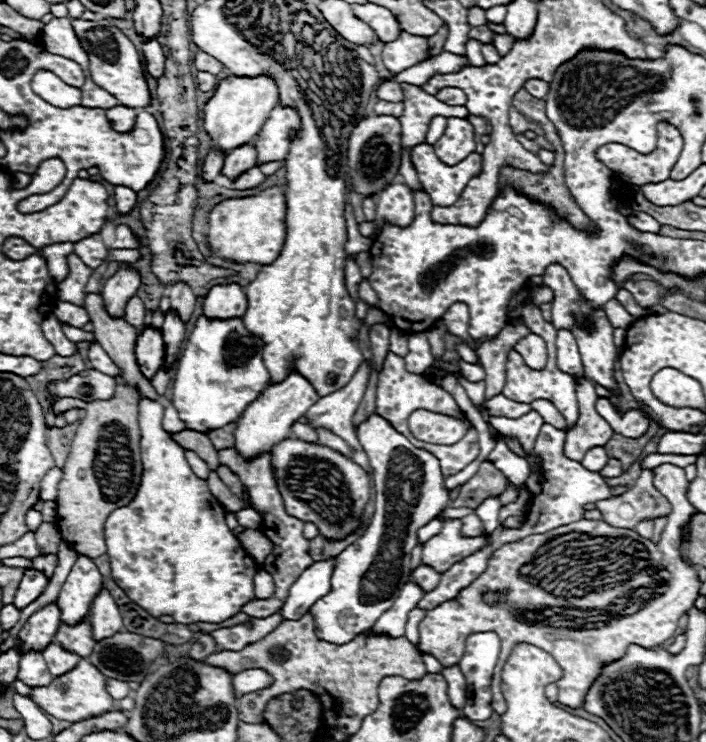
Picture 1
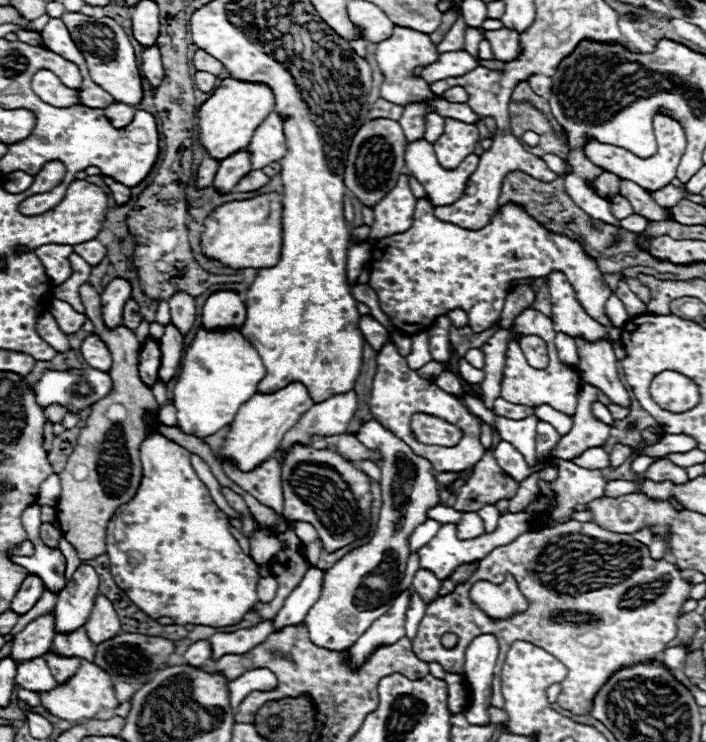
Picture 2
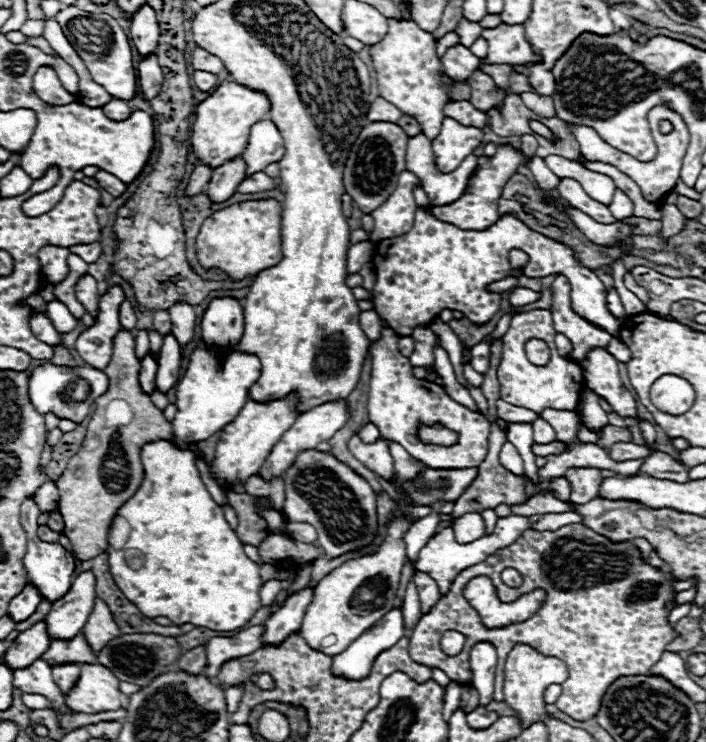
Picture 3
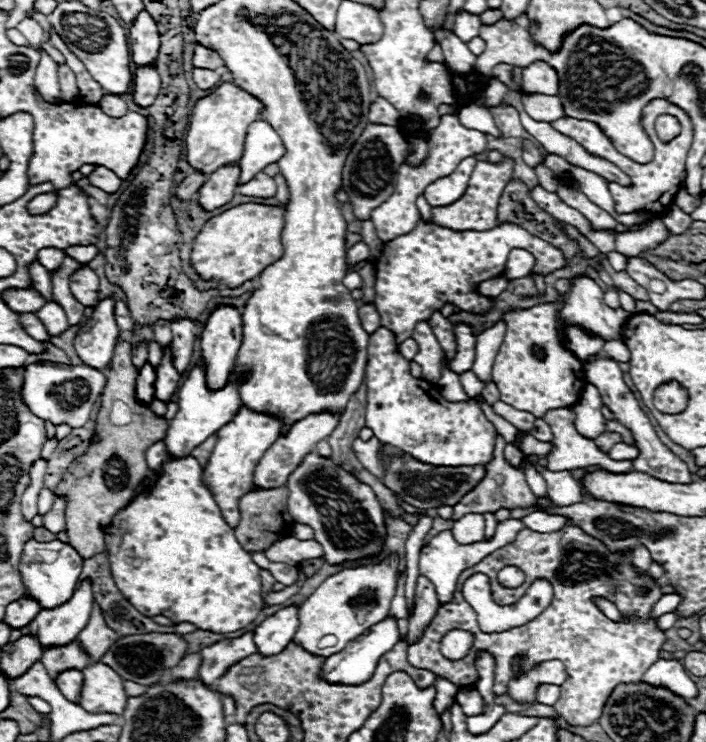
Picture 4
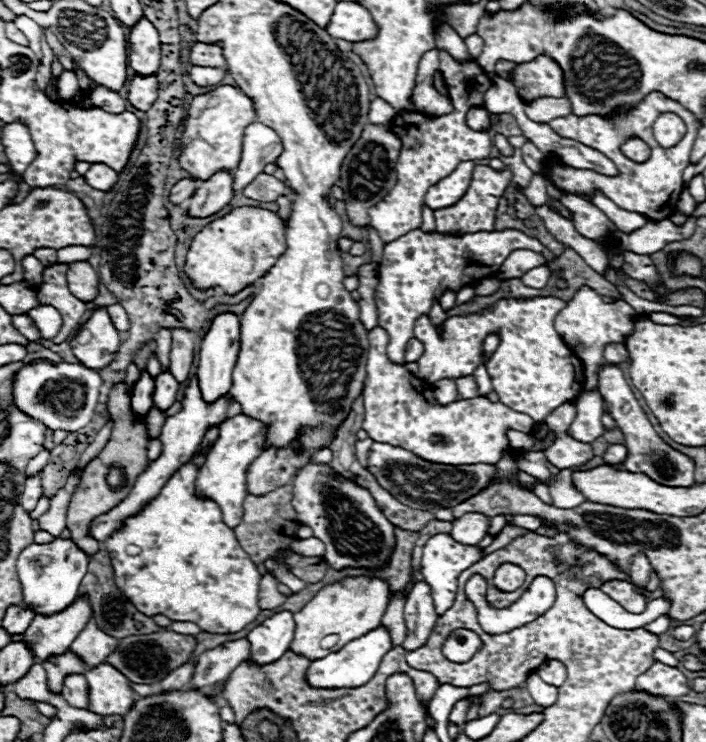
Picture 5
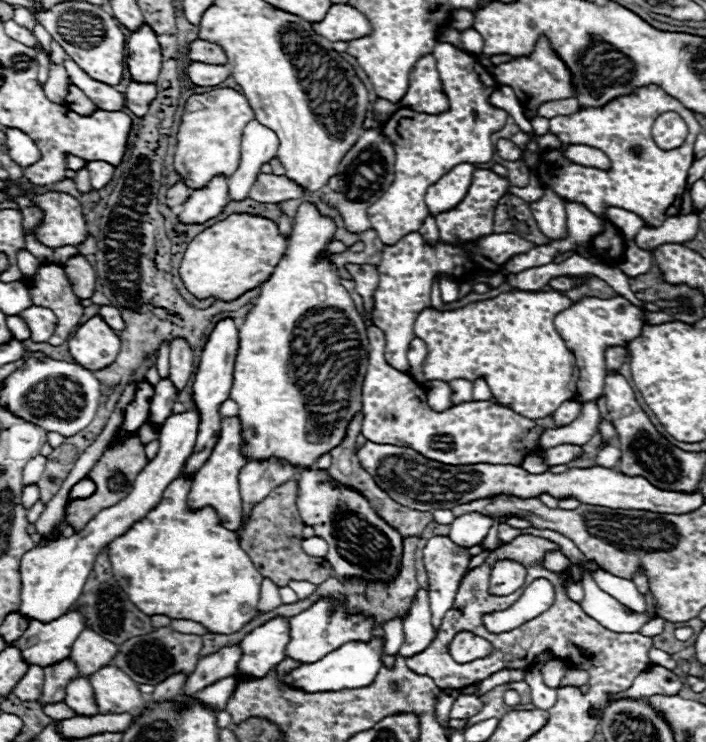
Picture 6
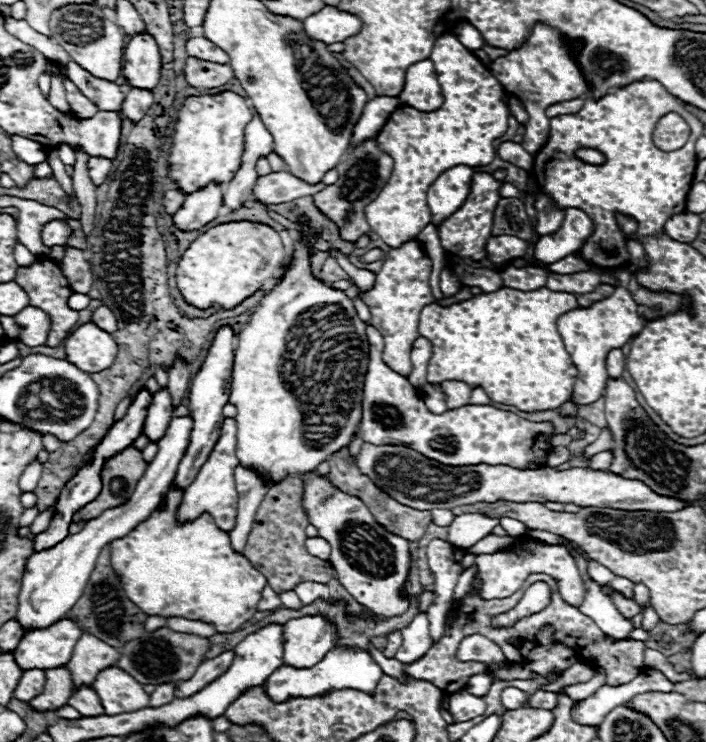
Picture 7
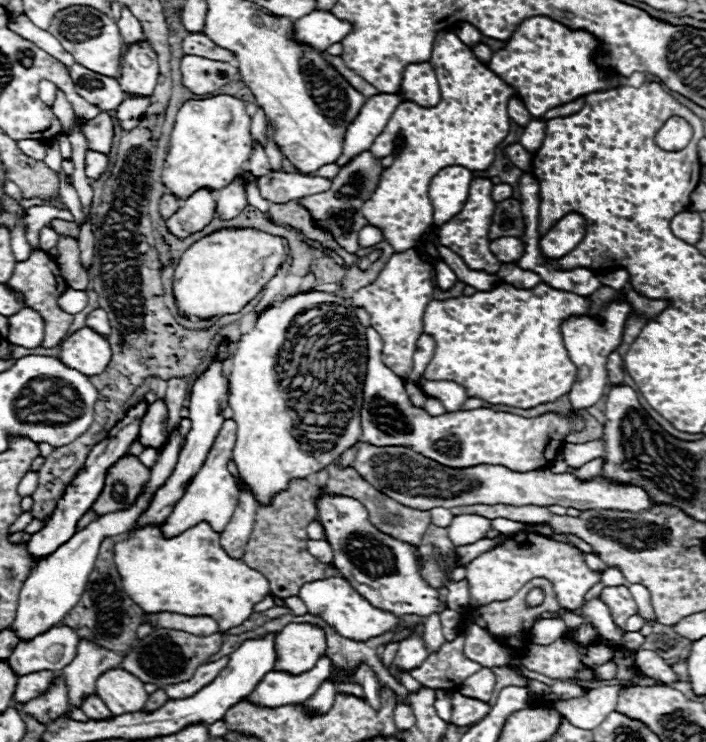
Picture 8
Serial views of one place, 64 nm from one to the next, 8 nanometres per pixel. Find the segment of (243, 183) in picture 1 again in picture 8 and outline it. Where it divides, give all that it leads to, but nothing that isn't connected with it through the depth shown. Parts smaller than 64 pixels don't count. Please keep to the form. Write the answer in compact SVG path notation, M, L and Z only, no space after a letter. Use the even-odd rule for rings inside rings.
M270 172L268 176L258 178L260 196L274 204L284 204L290 200L298 200L304 196L312 196L324 192L332 186L332 180L324 180L320 176L302 176L302 174L286 174L286 172Z

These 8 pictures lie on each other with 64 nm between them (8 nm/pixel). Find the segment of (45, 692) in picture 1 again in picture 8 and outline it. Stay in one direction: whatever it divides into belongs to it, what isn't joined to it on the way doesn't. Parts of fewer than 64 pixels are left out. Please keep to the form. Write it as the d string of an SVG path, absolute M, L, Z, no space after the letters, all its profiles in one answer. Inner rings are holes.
M122 668L108 670L100 676L96 680L96 694L108 706L108 710L112 710L114 716L138 712L148 700L144 682Z

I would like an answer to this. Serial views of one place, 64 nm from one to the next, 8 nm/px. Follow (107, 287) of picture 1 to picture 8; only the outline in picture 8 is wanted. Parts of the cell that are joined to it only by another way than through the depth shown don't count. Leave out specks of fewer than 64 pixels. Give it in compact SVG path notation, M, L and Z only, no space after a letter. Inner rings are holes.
M84 326L78 332L74 332L72 336L64 338L60 344L60 360L86 374L86 376L94 376L106 370L106 366L110 364L112 358L112 348L110 342L106 340L106 336L94 332L92 328Z

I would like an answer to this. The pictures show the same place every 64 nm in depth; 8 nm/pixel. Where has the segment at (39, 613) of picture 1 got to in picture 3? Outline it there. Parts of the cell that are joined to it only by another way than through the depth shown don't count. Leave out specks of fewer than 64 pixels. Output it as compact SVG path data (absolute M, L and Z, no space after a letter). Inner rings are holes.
M40 620L36 622L32 628L24 630L18 634L18 638L8 646L4 662L12 668L18 670L22 666L32 664L36 658L42 658L42 654L48 650L50 646L50 638L46 632L46 622Z

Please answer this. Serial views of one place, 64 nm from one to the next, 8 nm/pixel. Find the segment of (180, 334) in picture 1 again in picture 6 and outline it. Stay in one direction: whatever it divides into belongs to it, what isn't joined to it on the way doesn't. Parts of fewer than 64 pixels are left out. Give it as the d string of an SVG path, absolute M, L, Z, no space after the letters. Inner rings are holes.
M164 378L154 386L154 396L152 396L152 406L150 406L150 418L162 426L162 422L172 414L172 404L176 402L176 386Z

